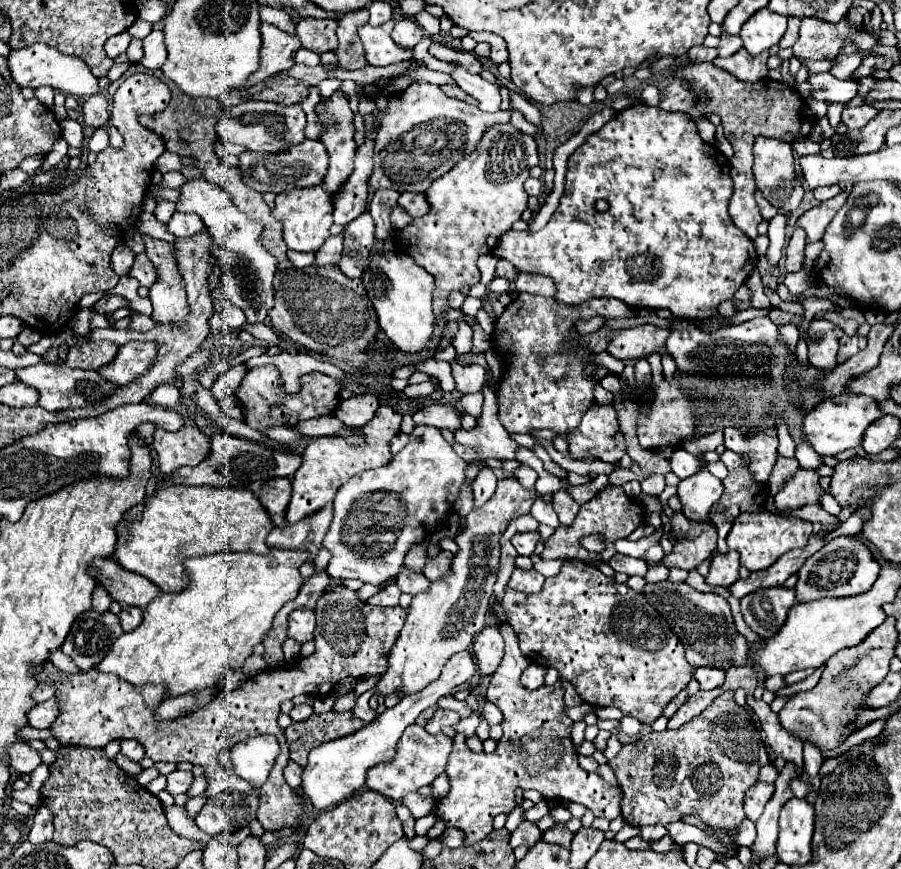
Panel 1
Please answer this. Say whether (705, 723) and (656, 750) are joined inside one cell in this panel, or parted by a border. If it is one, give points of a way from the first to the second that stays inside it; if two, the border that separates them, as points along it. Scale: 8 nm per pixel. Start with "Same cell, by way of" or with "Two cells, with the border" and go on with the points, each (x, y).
Same cell, by way of (680, 735)

